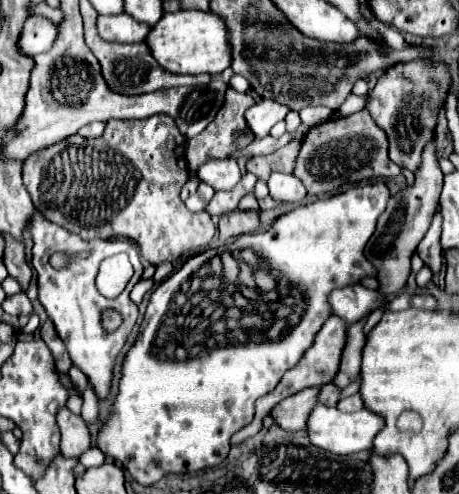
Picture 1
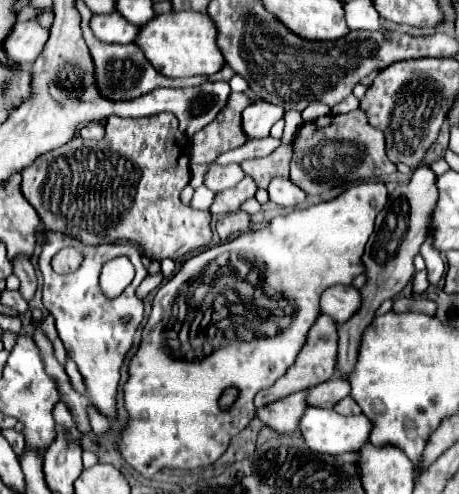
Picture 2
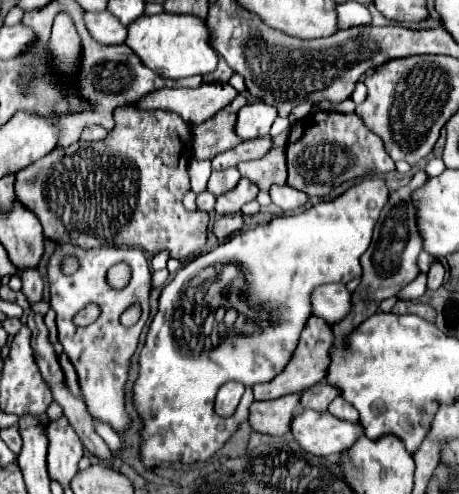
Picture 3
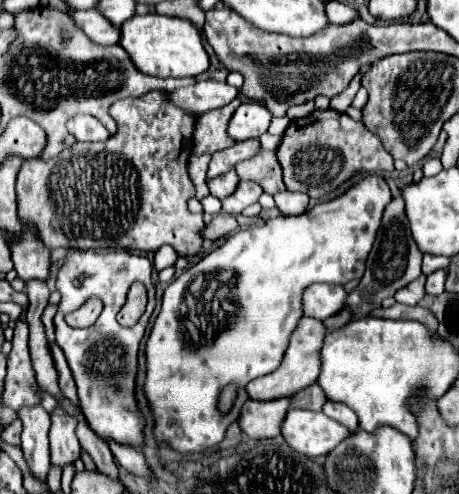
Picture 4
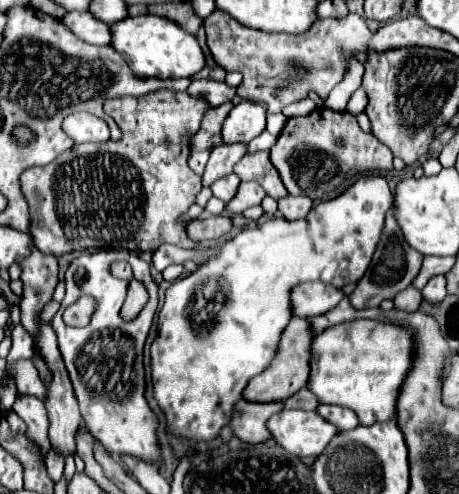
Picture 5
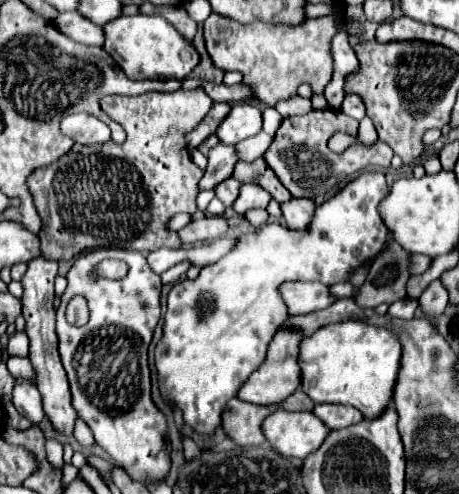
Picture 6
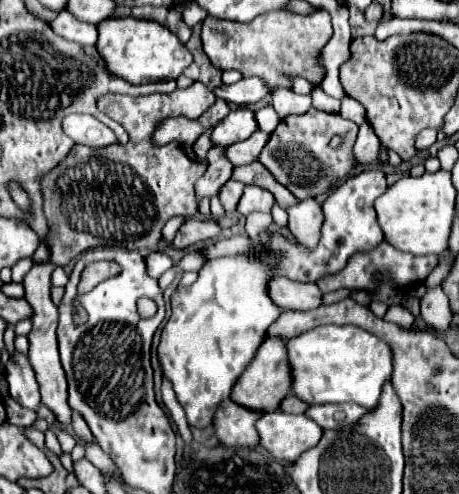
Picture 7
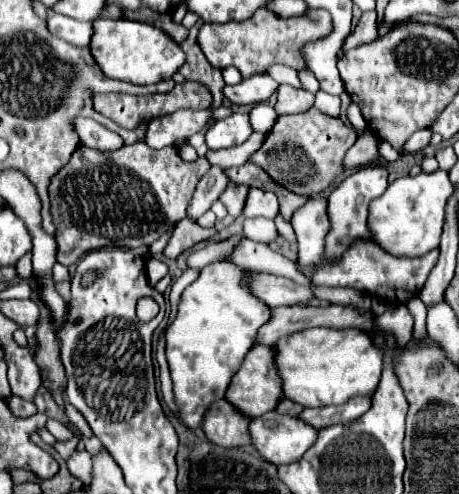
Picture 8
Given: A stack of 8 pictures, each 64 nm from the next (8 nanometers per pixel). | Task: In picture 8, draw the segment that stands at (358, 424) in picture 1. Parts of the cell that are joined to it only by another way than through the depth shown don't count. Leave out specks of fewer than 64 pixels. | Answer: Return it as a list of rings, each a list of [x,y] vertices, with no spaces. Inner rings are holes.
[[[268,412],[250,424],[252,444],[274,466],[292,464],[316,442],[318,430],[300,418]]]

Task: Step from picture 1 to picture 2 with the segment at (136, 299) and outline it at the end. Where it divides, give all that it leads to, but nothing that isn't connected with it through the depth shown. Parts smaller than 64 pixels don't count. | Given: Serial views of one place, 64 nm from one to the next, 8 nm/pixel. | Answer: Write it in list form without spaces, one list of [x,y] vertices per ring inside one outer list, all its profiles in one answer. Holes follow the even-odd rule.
[[[162,274],[146,276],[146,278],[142,280],[142,284],[136,288],[136,296],[138,296],[138,298],[144,298],[144,296],[146,296],[150,290],[158,288],[158,286],[160,286],[160,282],[162,282]]]

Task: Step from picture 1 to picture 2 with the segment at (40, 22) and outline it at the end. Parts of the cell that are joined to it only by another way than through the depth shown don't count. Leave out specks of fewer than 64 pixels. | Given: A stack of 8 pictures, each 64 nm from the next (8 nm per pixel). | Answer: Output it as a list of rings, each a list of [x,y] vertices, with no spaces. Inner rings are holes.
[[[20,22],[12,30],[12,36],[8,38],[8,44],[4,46],[12,60],[20,60],[22,64],[32,64],[36,56],[42,52],[44,44],[50,38],[48,28],[40,28],[38,22]]]

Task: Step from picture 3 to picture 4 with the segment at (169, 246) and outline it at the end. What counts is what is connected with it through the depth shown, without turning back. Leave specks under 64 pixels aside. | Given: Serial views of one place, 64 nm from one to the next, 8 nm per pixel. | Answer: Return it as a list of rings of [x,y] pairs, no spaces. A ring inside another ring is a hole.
[[[148,92],[140,98],[118,100],[110,112],[118,130],[106,142],[76,142],[50,160],[28,160],[20,166],[16,178],[18,216],[38,228],[40,238],[50,250],[62,246],[80,250],[130,248],[156,252],[160,246],[170,244],[178,256],[196,256],[204,242],[200,234],[204,230],[204,218],[202,214],[192,214],[186,206],[186,200],[196,194],[186,170],[196,120],[170,104],[164,92]]]

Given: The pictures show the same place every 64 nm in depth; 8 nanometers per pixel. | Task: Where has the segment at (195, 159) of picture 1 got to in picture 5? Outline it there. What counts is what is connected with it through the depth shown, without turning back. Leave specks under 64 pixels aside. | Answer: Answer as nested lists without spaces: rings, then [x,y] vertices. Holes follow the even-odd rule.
[[[226,102],[222,106],[216,106],[204,112],[200,130],[192,136],[192,150],[212,150],[224,144],[222,124],[232,108],[234,108],[234,102]]]

